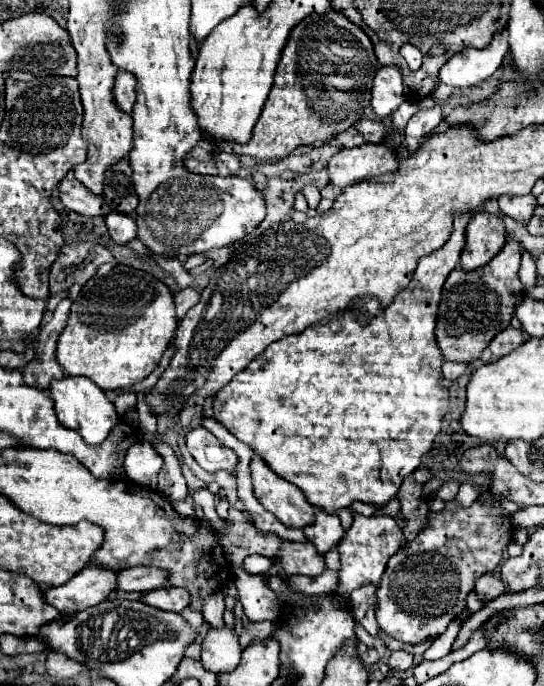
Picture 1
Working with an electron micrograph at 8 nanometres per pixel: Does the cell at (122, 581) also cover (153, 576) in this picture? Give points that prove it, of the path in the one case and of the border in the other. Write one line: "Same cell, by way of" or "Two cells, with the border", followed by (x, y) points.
Same cell, by way of (145, 581)

